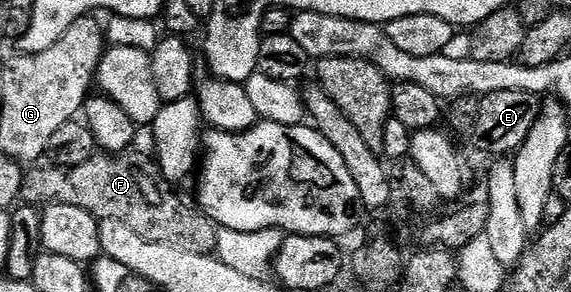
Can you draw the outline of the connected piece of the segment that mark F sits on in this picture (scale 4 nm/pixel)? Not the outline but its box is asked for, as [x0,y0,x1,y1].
[20,153,217,255]

